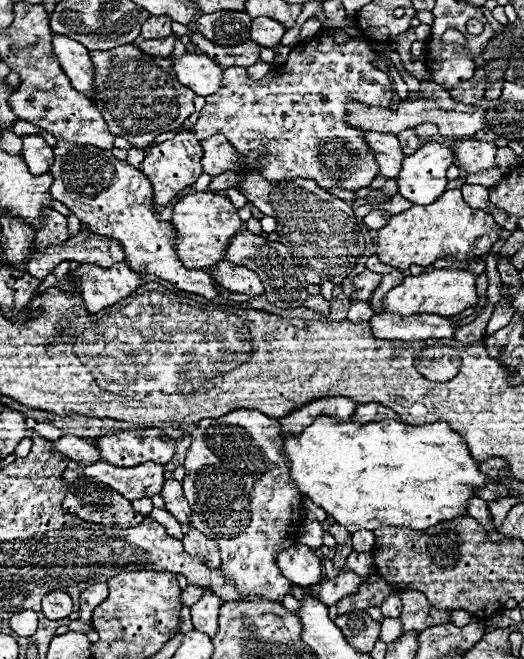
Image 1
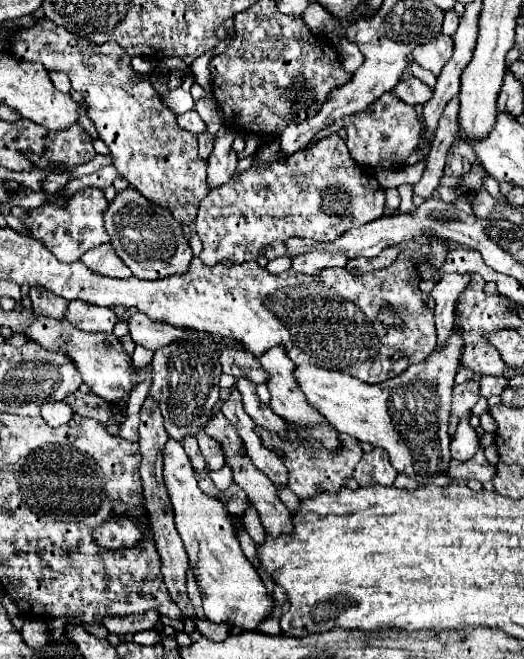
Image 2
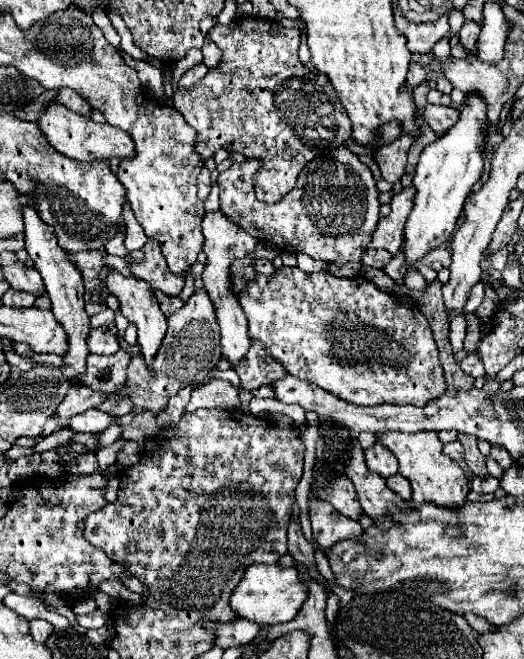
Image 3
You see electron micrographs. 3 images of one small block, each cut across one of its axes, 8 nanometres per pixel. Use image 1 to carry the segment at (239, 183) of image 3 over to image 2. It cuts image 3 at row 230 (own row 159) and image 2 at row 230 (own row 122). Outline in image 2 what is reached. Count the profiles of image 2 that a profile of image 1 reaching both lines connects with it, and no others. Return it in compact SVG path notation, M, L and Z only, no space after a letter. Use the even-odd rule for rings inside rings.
M334 134L334 136L326 138L326 140L320 140L320 142L318 142L316 146L312 146L310 150L296 152L292 154L292 156L288 156L288 158L275 162L266 168L256 169L251 166L244 170L242 174L238 174L236 178L232 178L228 184L220 186L220 188L214 188L214 190L202 200L202 204L200 204L200 208L198 208L198 216L196 216L196 232L198 232L198 236L200 236L200 240L202 240L202 246L204 246L204 250L202 250L202 254L200 254L200 260L202 260L206 266L214 266L214 264L218 264L220 260L226 260L226 258L232 260L232 262L236 262L236 264L240 264L240 262L250 262L250 260L256 260L256 258L258 258L258 252L260 252L262 248L266 248L270 242L274 242L274 240L288 240L288 238L294 238L294 236L298 236L298 238L312 238L312 240L320 240L320 242L334 242L334 240L340 238L348 228L356 228L356 226L368 224L368 222L380 218L382 214L384 214L384 188L380 188L376 180L372 180L366 172L362 172L362 170L356 166L356 162L352 160L352 156L350 156L350 152L348 152L348 148L346 148L346 142L344 142L338 134Z

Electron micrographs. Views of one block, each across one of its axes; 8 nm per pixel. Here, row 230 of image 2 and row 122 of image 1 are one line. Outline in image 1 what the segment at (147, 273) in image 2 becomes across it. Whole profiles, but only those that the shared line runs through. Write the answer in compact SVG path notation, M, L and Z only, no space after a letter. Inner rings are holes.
M124 44L106 52L94 50L90 56L96 68L94 104L108 122L110 132L126 138L134 148L148 152L156 136L180 128L194 112L196 94L176 80L168 58L142 54L136 44Z

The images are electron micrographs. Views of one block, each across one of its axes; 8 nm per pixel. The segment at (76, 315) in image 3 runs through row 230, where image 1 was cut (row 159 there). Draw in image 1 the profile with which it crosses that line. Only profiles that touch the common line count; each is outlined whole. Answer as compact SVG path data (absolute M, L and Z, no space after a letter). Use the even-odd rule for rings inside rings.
M24 136L24 146L22 146L22 158L26 160L28 168L32 174L46 174L50 172L50 166L52 166L52 158L54 158L54 152L52 148L44 142L42 136Z

